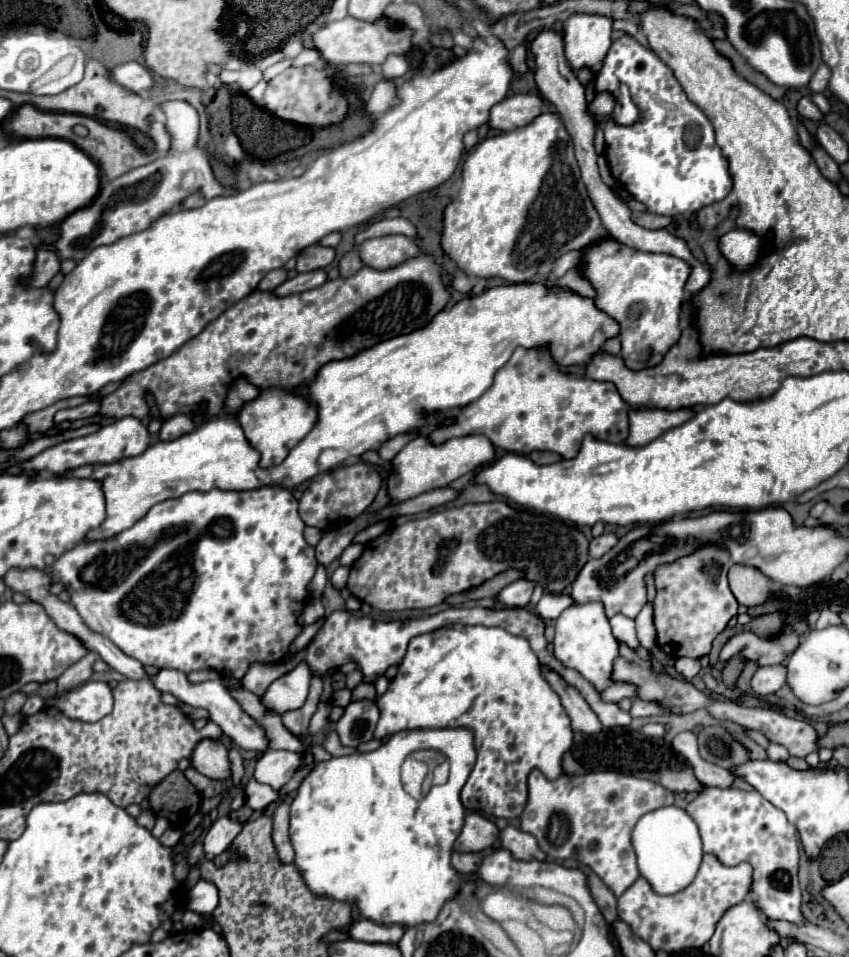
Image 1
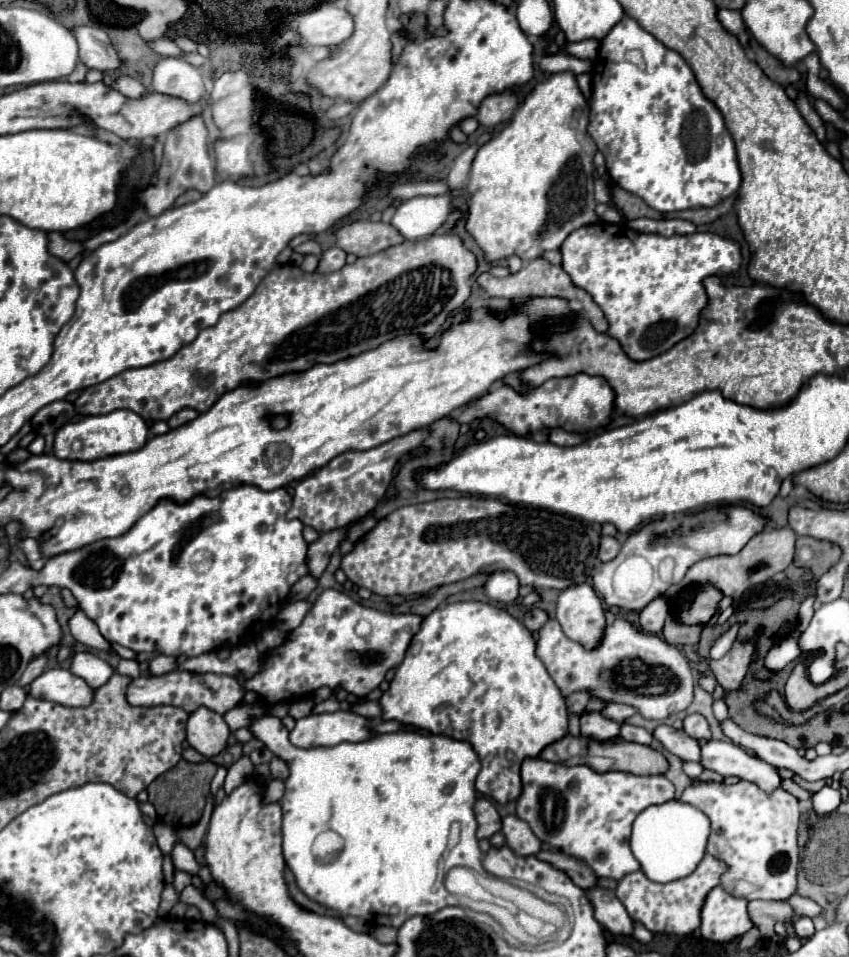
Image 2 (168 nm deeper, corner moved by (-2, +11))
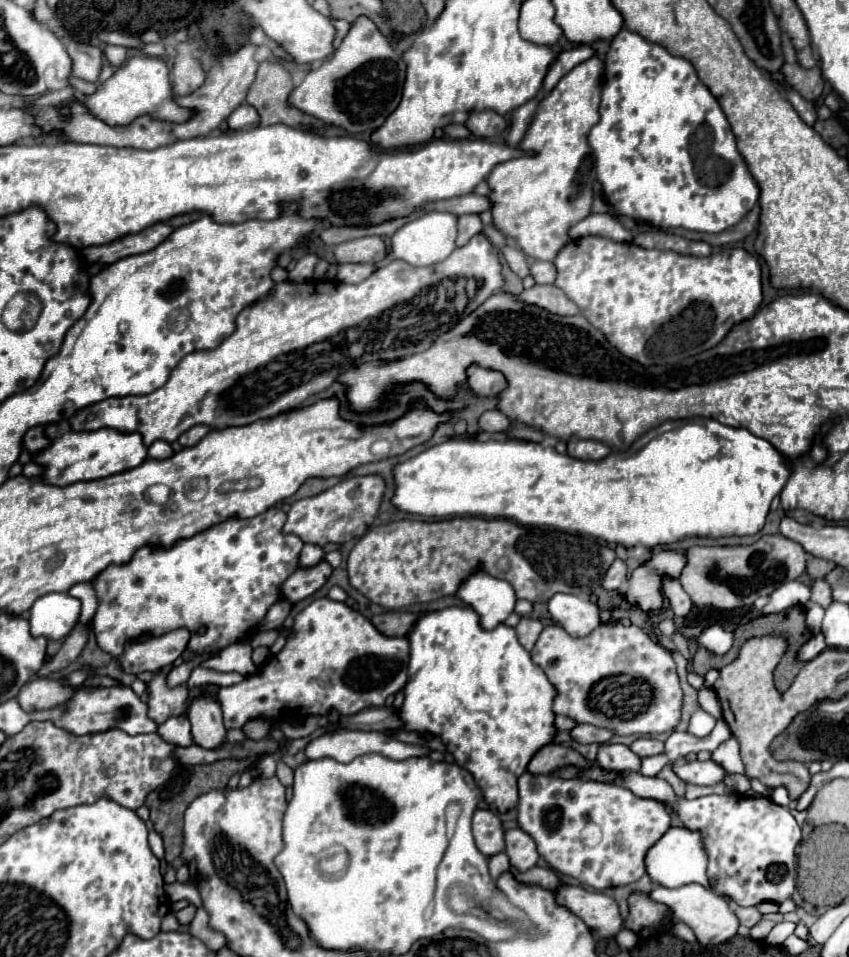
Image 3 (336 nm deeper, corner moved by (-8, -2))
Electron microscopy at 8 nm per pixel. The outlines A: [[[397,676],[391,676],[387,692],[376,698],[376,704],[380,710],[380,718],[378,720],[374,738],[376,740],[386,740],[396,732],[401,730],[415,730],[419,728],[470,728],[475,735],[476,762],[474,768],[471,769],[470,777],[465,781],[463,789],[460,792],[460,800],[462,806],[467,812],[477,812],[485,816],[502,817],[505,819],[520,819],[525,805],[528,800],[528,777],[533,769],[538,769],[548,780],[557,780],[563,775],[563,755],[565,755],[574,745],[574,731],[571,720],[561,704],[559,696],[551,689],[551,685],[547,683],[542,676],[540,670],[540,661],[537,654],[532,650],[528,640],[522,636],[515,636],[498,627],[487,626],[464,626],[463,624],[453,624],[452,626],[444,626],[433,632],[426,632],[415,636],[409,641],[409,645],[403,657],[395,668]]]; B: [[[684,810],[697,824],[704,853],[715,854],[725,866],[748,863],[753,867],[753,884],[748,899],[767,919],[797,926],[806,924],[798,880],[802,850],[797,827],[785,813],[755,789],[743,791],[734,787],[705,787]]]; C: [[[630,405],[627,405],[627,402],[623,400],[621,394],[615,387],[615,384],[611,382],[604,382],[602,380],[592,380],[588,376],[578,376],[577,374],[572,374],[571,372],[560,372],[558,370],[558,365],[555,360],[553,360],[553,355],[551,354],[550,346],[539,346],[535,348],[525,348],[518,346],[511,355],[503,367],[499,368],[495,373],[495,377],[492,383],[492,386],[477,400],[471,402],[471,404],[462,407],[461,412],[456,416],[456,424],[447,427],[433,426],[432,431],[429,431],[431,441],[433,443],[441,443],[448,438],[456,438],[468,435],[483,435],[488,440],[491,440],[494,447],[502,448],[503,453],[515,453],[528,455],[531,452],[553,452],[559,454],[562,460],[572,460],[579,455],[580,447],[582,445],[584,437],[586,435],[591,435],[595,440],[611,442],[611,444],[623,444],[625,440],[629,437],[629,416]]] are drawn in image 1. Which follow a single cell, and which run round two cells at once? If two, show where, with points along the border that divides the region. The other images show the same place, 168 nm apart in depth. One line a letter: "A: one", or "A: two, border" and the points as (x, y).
A: one
B: one
C: one

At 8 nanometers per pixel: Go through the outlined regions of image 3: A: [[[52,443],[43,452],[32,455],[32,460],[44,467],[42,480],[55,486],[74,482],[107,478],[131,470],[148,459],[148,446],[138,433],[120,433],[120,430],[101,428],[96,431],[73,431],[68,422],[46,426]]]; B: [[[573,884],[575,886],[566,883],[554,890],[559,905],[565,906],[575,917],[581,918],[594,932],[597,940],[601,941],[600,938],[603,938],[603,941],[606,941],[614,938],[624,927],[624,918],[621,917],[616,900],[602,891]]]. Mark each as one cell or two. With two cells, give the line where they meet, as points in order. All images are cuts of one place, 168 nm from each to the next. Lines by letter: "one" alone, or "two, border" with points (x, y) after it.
A: one
B: one

